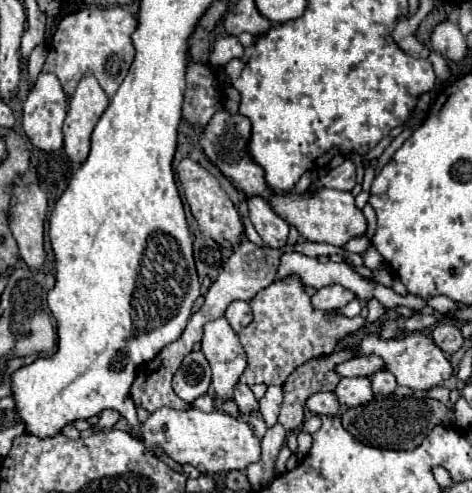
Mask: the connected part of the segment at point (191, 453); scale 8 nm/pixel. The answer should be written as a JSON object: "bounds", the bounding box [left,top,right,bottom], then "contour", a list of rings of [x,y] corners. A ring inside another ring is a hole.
{"bounds":[140,407,260,475],"contour":[[[160,407],[144,423],[140,423],[140,433],[146,453],[156,455],[156,449],[160,447],[176,463],[194,465],[200,473],[206,475],[242,471],[260,459],[260,441],[252,429],[244,421],[218,409],[204,413],[200,409],[176,411]]]}

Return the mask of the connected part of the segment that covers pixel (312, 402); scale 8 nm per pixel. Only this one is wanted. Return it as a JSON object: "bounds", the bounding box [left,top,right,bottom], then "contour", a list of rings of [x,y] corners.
{"bounds":[306,393,340,415],"contour":[[[314,393],[306,401],[306,409],[312,415],[336,415],[340,411],[340,405],[334,393]]]}

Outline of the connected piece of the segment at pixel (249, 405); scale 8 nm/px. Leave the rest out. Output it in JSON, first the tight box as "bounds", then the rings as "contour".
{"bounds":[234,385,258,415],"contour":[[[236,385],[236,389],[234,389],[234,403],[238,405],[242,415],[250,415],[252,411],[258,409],[258,401],[254,399],[254,393],[250,391],[248,385],[244,385],[244,387]]]}

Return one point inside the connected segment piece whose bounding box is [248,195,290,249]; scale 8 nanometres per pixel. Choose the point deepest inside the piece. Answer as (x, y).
(273, 229)

